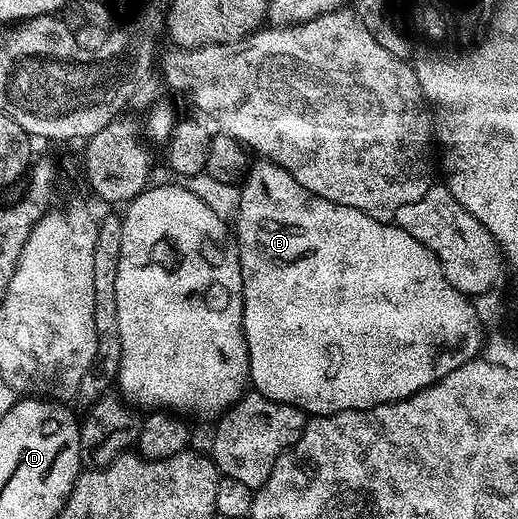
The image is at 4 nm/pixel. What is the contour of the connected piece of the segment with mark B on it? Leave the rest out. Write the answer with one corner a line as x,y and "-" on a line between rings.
266,159
250,162
239,194
241,207
233,222
233,233
239,246
243,280
243,334
247,340
251,364
250,384
254,392
260,393
262,397
297,407
305,415
324,417
350,409
372,409
378,405
404,401
414,393
437,383
467,361
474,361
480,356
485,342
482,321
484,318
475,309
474,300
468,294
457,291
457,287
453,287
453,283
445,279
445,271
433,251
417,243
413,235
409,235
394,223
378,221
357,209
345,209
336,207
332,201
320,201
317,195
303,192
301,186
296,185
281,166

